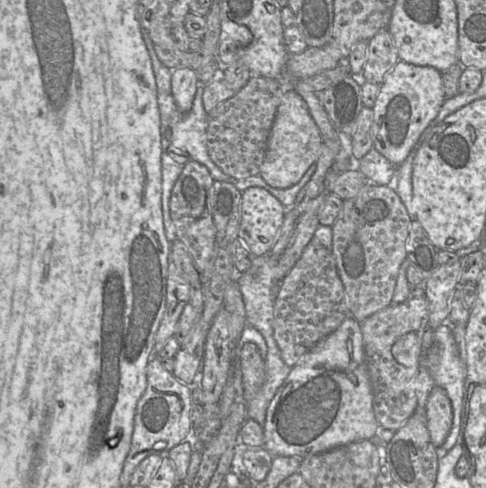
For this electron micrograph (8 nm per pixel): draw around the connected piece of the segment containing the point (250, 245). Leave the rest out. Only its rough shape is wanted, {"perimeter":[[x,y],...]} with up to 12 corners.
{"perimeter":[[262,187],[242,192],[238,238],[270,253],[286,212]]}

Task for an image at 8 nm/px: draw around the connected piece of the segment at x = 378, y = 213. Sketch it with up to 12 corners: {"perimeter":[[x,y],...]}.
{"perimeter":[[393,185],[344,201],[331,251],[351,317],[392,304],[412,218]]}

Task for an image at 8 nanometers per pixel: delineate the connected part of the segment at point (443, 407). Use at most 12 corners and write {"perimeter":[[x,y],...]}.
{"perimeter":[[434,386],[426,404],[433,445],[440,448],[453,425],[447,392]]}

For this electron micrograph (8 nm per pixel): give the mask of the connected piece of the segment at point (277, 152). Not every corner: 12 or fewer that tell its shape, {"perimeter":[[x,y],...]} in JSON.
{"perimeter":[[287,88],[259,175],[289,188],[316,163],[320,130]]}

